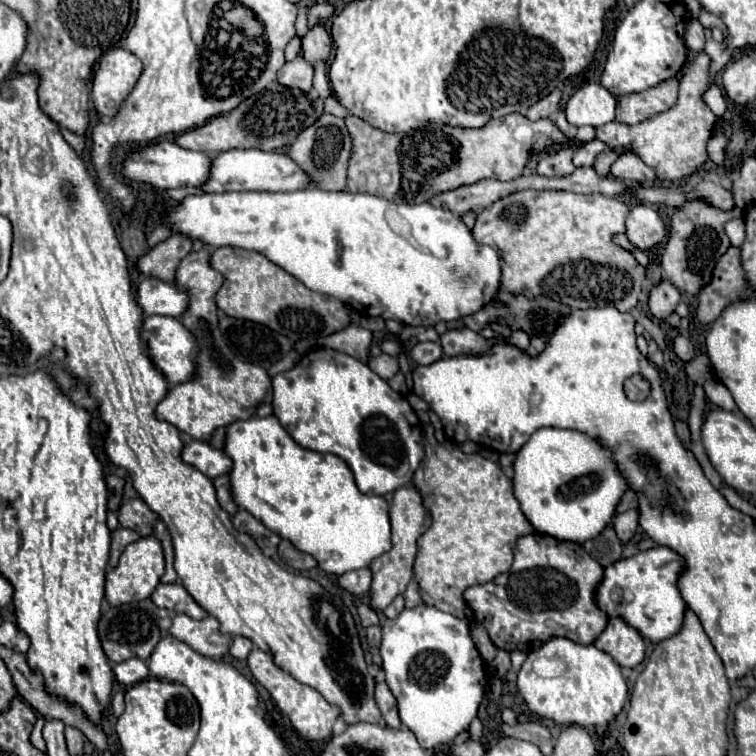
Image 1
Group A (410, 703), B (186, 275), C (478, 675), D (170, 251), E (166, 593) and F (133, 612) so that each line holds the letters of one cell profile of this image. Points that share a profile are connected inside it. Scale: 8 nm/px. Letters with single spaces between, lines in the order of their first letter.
A C
B
D
E
F

